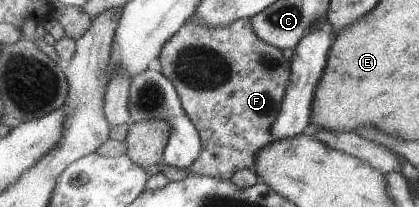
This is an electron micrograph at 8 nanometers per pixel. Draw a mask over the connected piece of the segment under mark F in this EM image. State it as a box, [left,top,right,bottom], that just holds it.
[159,18,293,180]

